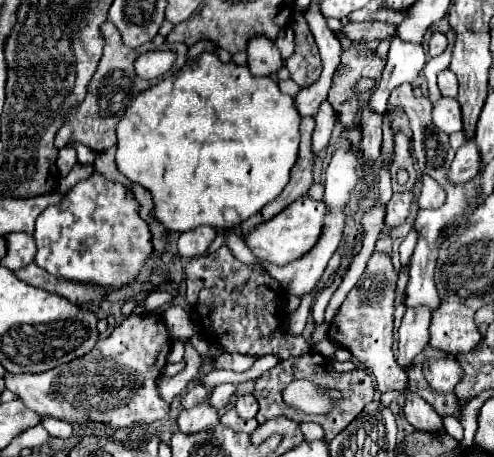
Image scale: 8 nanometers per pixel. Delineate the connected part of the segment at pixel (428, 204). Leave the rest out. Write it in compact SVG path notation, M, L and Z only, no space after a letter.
M423 180L423 188L421 188L421 198L419 198L419 208L425 210L425 208L439 208L443 206L445 202L445 190L433 182L433 180Z

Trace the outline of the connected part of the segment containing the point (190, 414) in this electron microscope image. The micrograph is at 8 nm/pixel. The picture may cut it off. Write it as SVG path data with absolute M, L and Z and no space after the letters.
M205 398L203 402L199 402L197 406L193 406L191 410L183 410L177 418L179 430L185 434L193 434L199 430L207 430L209 426L219 422L219 414L217 410L211 406L209 398Z

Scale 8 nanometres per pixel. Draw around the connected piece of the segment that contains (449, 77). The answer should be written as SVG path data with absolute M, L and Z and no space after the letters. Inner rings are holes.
M441 70L439 72L439 88L445 96L457 98L457 78L451 70Z

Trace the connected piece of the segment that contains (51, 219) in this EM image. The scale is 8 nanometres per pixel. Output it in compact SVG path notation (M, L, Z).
M97 170L77 182L59 204L47 206L37 222L33 232L37 254L35 264L43 270L47 270L51 276L81 284L91 284L99 288L113 288L113 290L129 290L135 286L137 276L145 268L145 262L151 254L151 232L145 220L139 216L139 202L135 200L133 192L127 190L121 182L111 182Z

